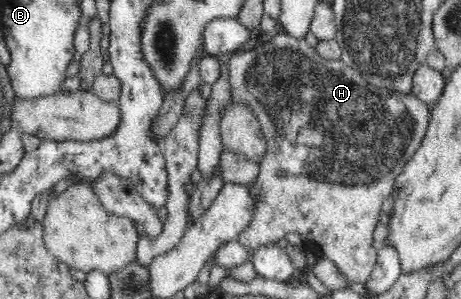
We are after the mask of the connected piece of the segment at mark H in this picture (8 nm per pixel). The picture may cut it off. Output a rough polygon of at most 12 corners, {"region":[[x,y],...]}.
{"region":[[279,32],[232,53],[259,118],[250,255],[289,232],[369,282],[430,112]]}

